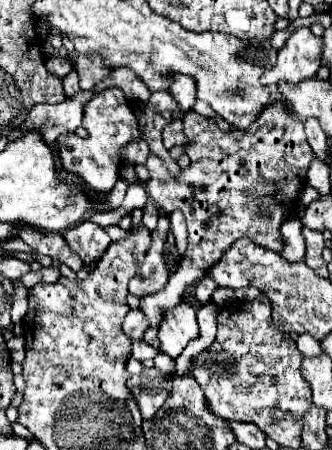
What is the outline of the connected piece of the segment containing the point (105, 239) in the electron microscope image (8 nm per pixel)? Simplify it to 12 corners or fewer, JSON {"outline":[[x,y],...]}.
{"outline":[[93,221],[61,235],[85,265],[99,261],[111,243]]}

